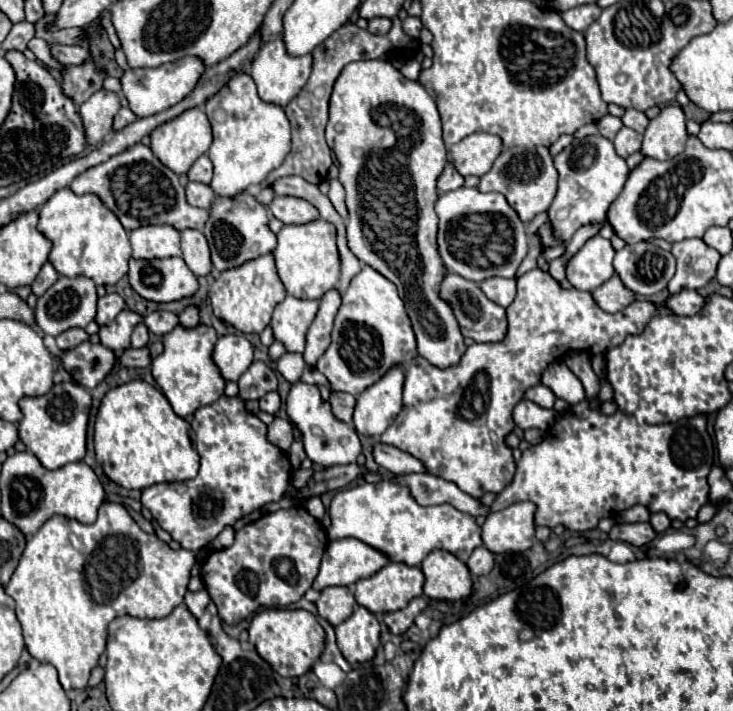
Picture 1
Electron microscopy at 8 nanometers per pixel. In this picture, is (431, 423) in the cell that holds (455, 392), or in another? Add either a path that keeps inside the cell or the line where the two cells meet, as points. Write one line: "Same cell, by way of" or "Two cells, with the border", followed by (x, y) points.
Same cell, by way of (433, 421)

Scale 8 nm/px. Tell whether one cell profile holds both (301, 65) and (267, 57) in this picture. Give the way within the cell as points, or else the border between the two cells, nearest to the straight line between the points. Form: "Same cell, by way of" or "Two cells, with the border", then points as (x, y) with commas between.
Same cell, by way of (284, 78)

